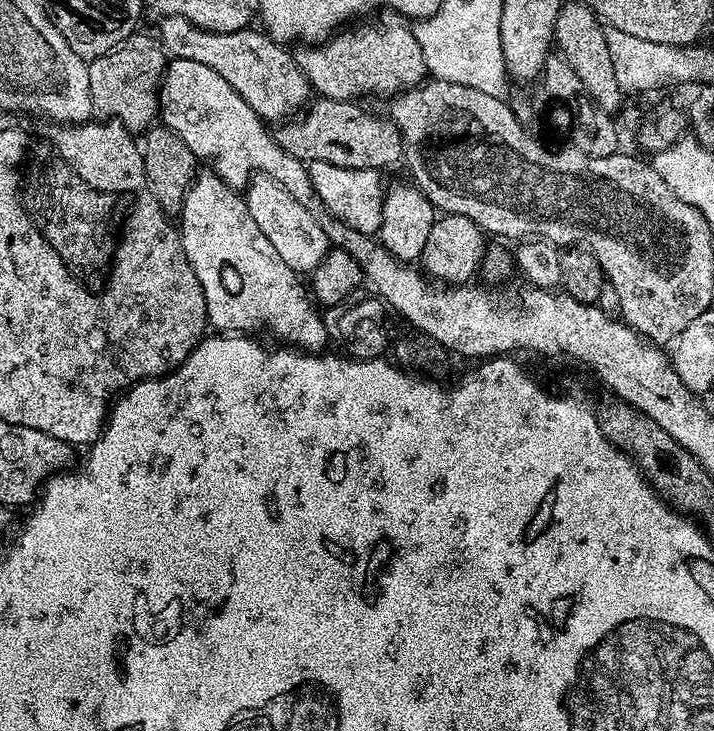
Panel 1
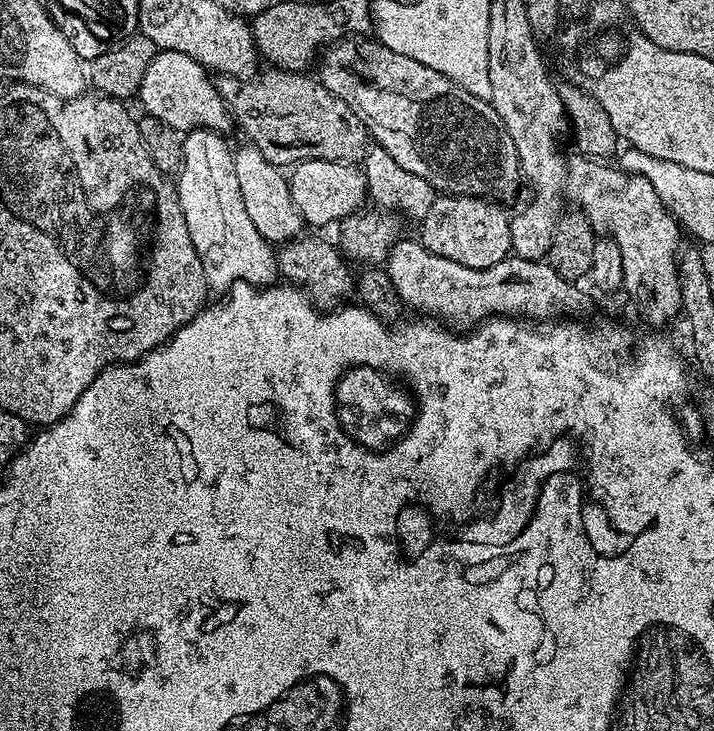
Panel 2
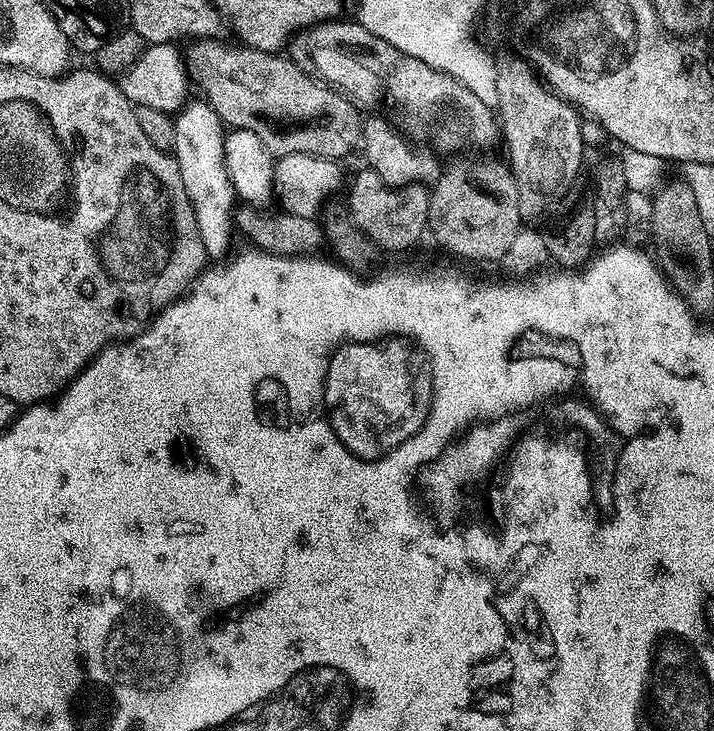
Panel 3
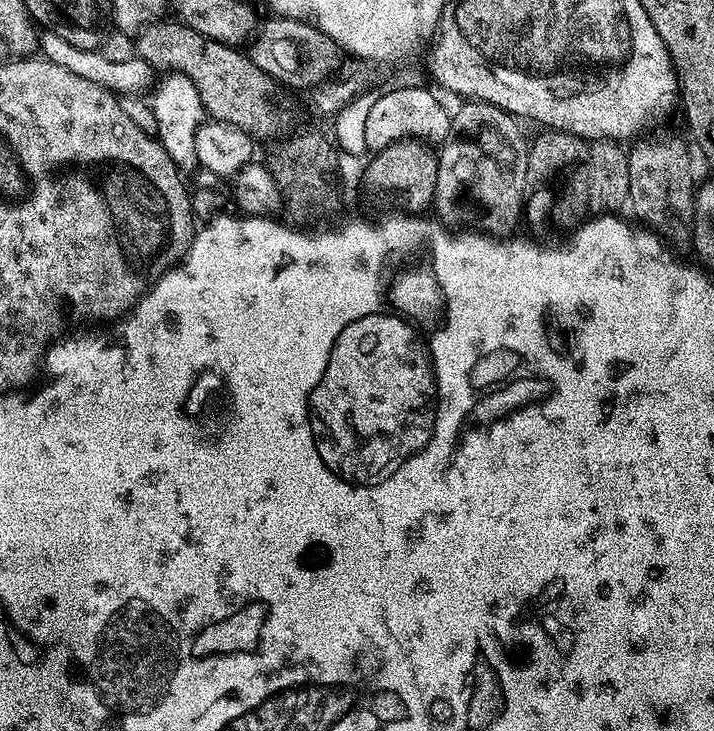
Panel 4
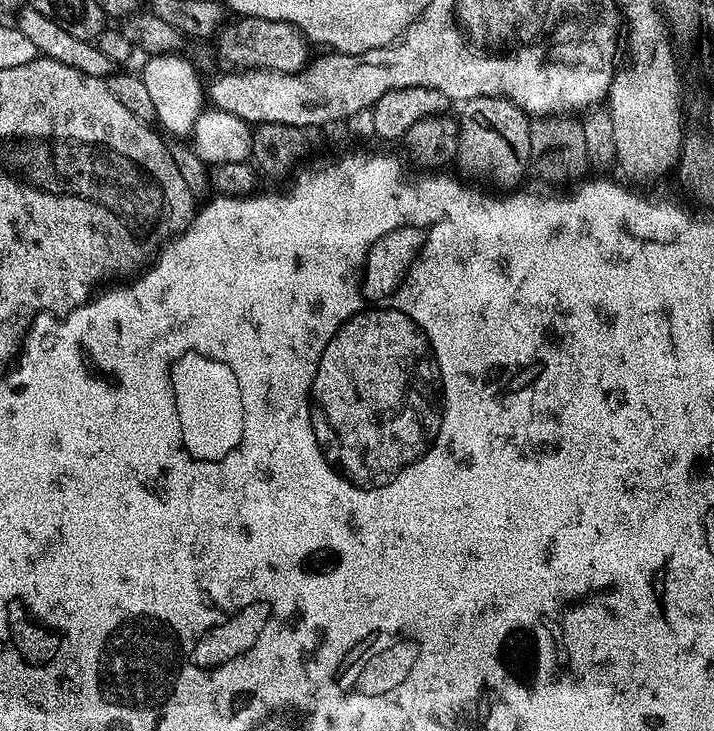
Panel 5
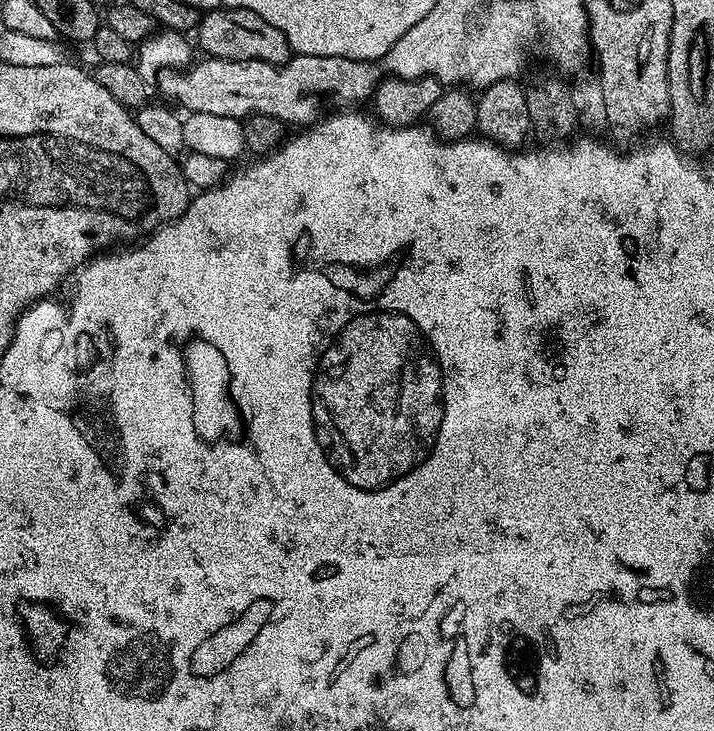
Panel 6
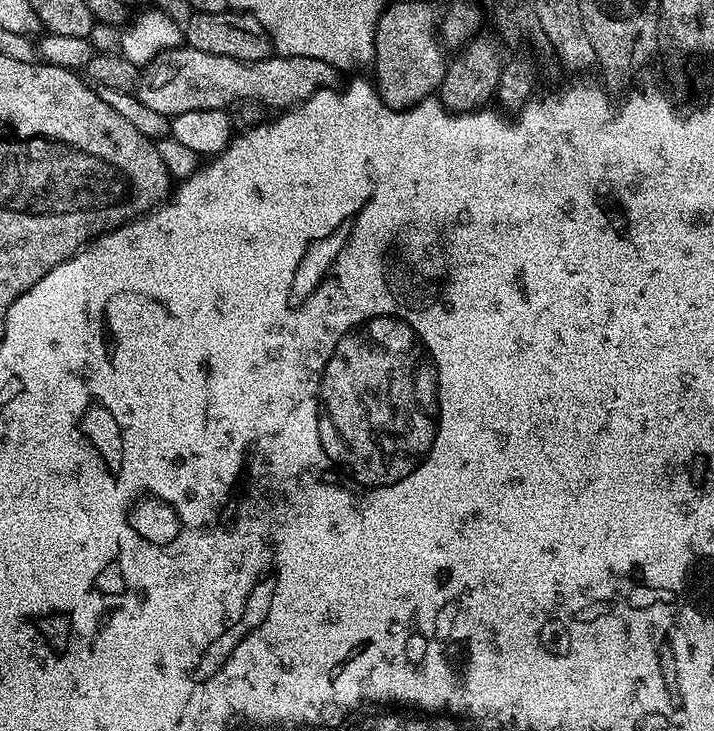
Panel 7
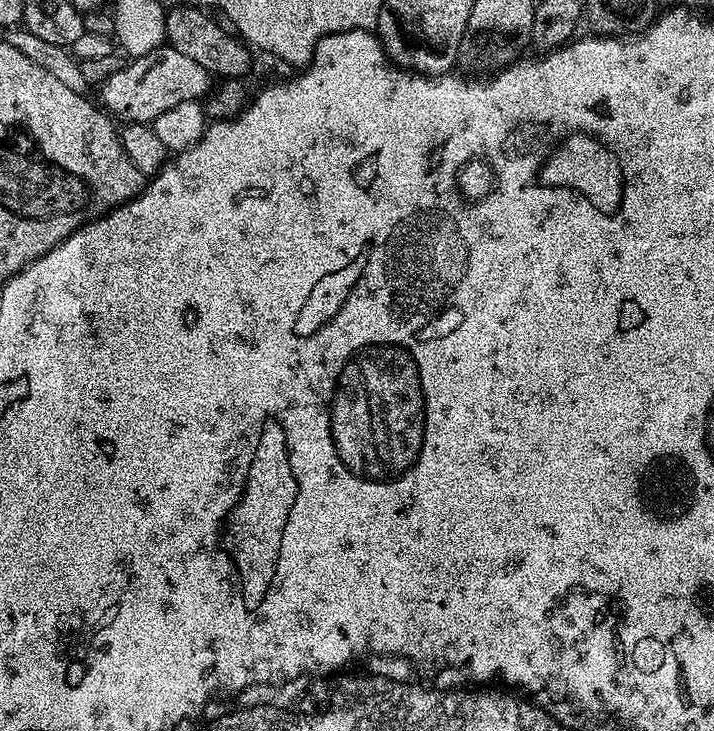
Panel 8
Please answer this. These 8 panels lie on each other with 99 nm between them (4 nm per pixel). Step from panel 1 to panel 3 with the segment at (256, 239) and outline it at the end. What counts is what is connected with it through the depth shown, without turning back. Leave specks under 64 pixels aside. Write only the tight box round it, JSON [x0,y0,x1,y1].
[171,99,234,258]

